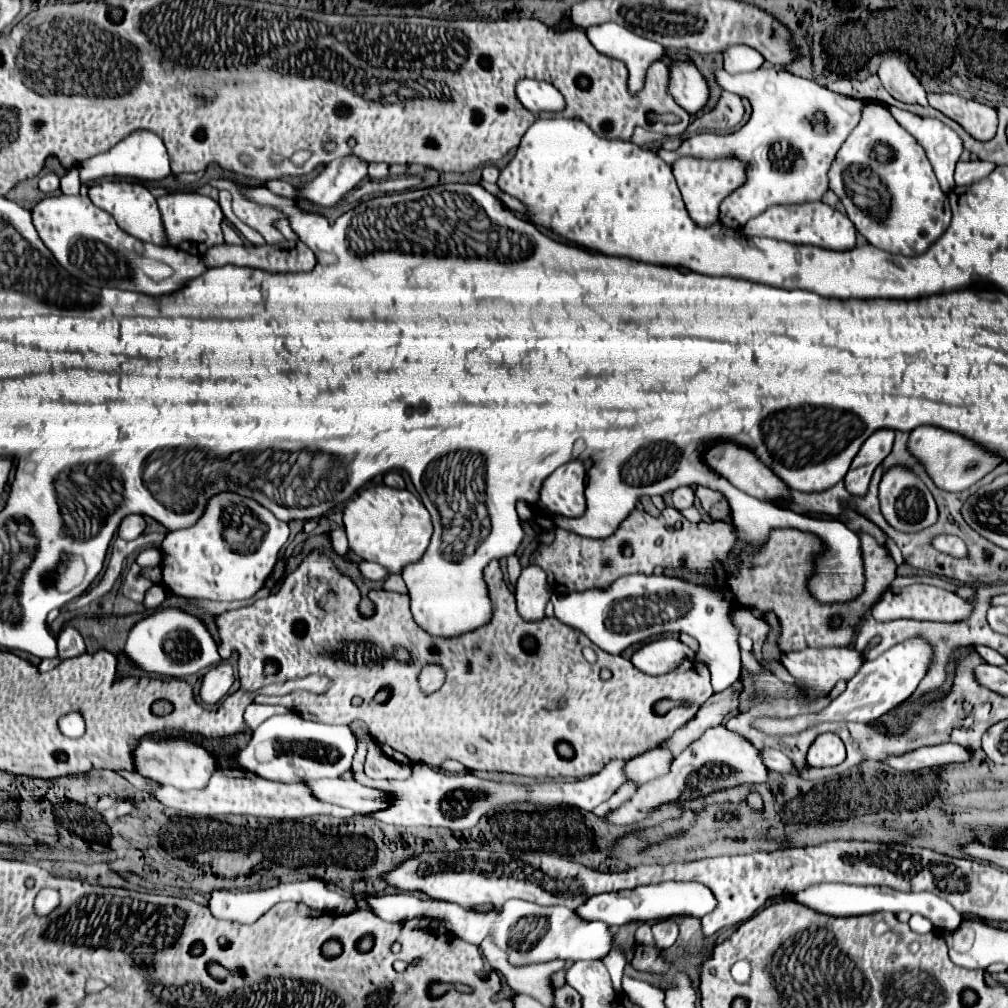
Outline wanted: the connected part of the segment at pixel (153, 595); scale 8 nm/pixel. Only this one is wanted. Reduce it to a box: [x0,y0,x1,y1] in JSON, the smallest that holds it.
[143,584,165,610]

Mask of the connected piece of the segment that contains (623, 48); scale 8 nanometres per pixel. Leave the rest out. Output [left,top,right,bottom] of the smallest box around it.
[587,22,665,92]

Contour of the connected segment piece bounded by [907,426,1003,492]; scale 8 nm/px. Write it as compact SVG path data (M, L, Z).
M919 426L909 434L907 440L909 452L923 464L925 472L933 480L933 484L947 492L963 492L971 488L977 480L981 480L987 472L991 472L1003 460L995 454L987 454L985 448L977 446L975 442L967 442L967 438L959 438L959 434L951 434L943 428L935 426Z

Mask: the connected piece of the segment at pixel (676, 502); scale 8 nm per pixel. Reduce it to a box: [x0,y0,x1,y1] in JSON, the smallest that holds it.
[673,486,695,510]

